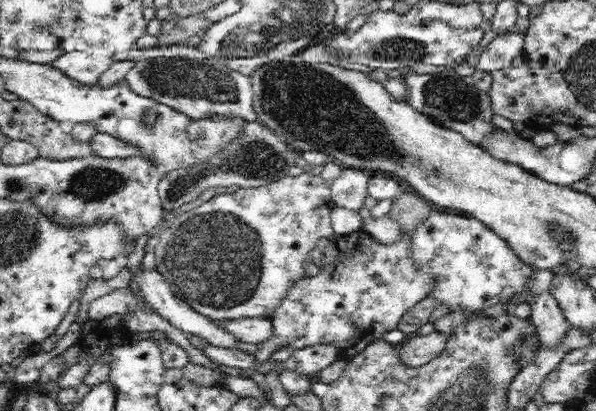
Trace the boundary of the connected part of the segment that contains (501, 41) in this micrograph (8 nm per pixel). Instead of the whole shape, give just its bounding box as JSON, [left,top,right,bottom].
[477,30,525,73]

